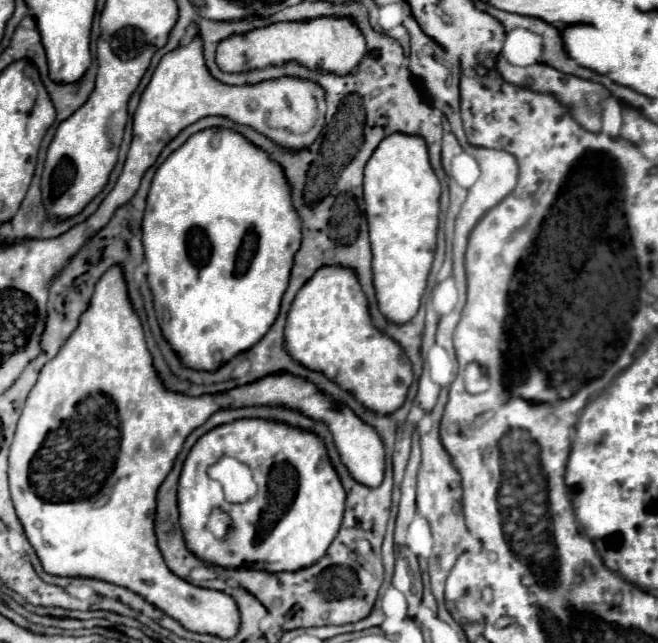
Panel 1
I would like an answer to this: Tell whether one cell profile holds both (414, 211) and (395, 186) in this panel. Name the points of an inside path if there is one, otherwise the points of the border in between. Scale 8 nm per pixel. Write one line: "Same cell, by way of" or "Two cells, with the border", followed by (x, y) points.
Same cell, by way of (413, 199)

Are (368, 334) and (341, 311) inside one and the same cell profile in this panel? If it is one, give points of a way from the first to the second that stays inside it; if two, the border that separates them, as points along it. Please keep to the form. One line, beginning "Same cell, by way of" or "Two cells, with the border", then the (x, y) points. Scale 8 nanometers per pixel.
Same cell, by way of (347, 331)

